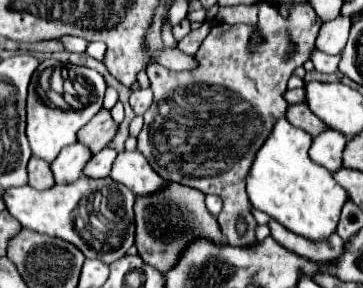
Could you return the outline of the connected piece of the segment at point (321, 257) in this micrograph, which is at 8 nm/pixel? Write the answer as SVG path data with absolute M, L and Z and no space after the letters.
M276 220L268 222L272 238L280 242L286 250L292 250L294 254L300 254L302 258L312 258L312 262L338 262L344 254L344 240L338 234L332 234L326 242L308 242L306 238L300 238L298 234L292 234L284 226L280 226Z

